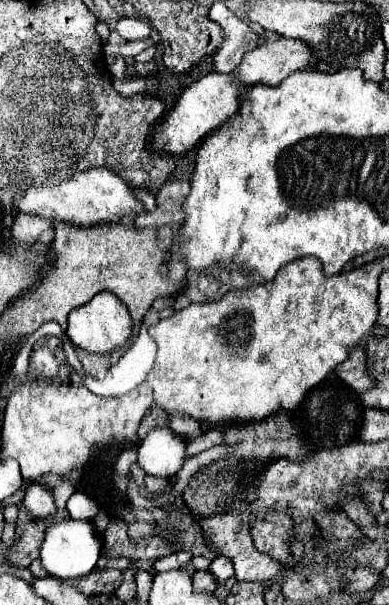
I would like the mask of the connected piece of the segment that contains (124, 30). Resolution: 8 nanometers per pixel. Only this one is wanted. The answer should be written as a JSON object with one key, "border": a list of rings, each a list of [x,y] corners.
{"border":[[[120,18],[116,22],[116,32],[124,38],[124,40],[142,40],[150,36],[152,26],[142,20],[142,18]]]}

